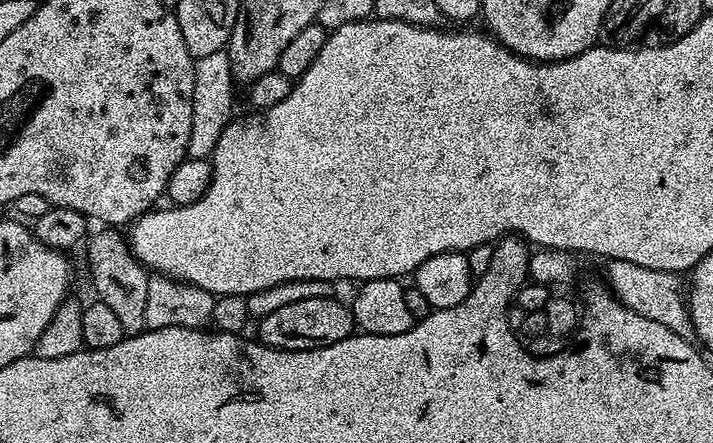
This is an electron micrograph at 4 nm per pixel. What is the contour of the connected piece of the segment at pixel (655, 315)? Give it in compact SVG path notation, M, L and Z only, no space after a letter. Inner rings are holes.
M621 260L607 261L607 287L612 295L620 299L622 308L634 310L634 314L642 314L642 318L650 318L666 326L666 330L674 330L678 338L695 341L697 339L690 311L690 300L686 295L686 284L679 275L666 270L650 270L650 266L638 266L634 262Z

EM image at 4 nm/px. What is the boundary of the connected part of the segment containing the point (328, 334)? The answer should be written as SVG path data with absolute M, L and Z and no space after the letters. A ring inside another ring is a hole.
M335 295L306 298L302 302L290 302L290 306L282 306L271 314L259 317L260 343L267 344L281 352L301 352L311 348L330 346L334 342L342 342L353 335L356 323L352 317L351 307Z

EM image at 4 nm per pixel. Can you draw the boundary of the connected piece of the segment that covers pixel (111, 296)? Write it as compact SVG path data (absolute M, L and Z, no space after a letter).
M96 230L87 237L88 268L92 271L92 284L96 287L95 299L110 306L118 322L122 322L125 334L145 331L145 311L149 273L132 253L129 241L119 236L116 230Z

